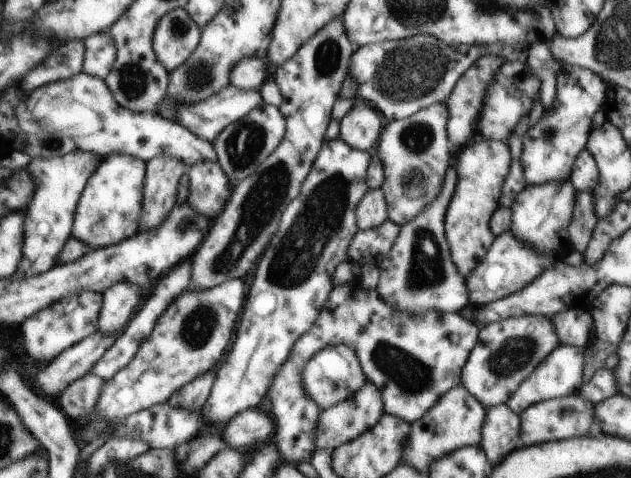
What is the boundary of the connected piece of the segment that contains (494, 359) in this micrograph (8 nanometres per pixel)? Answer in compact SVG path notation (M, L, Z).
M537 314L526 315L480 326L477 343L460 373L462 386L486 407L507 403L521 382L561 344L551 318Z

